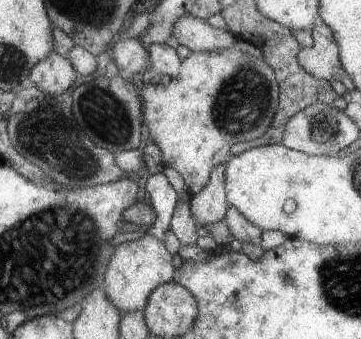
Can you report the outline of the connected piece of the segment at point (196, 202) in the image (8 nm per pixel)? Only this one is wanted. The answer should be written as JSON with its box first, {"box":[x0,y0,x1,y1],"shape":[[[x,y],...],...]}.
{"box":[188,164,228,229],"shape":[[[225,164],[215,167],[204,189],[194,194],[188,202],[197,229],[225,218],[228,208],[225,169]]]}

